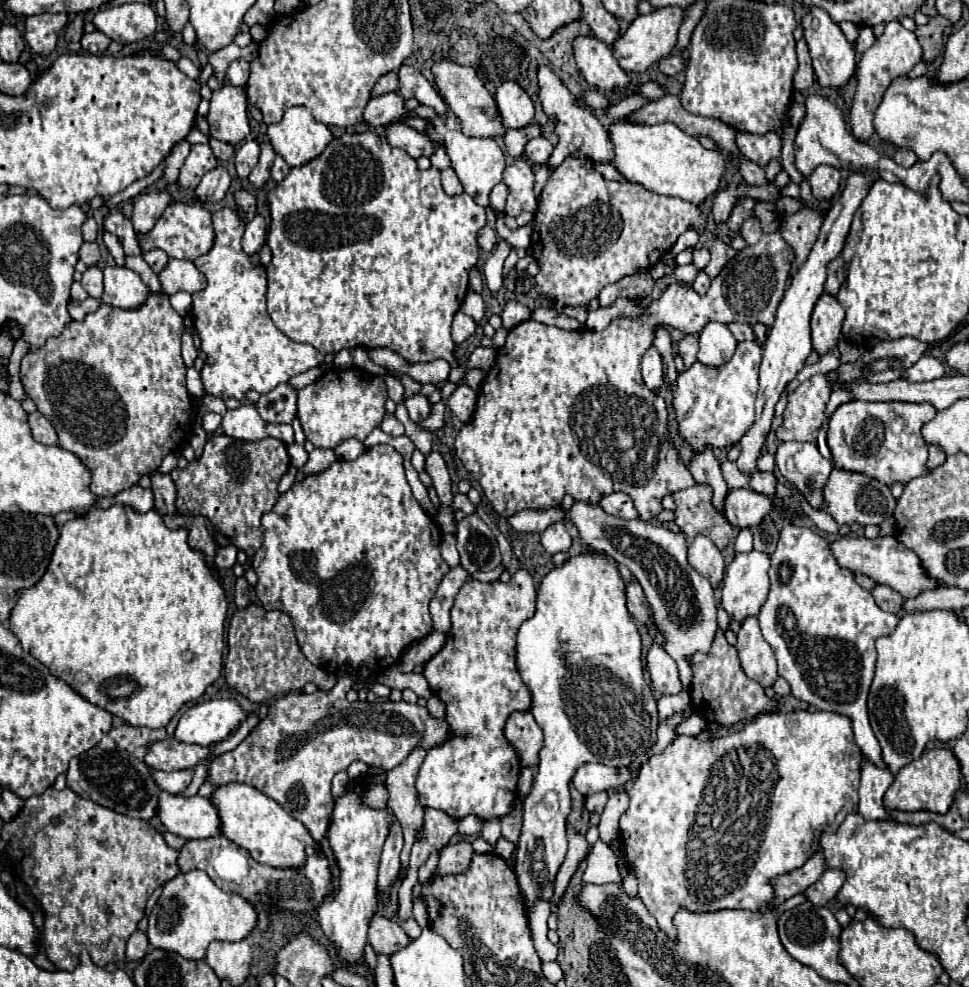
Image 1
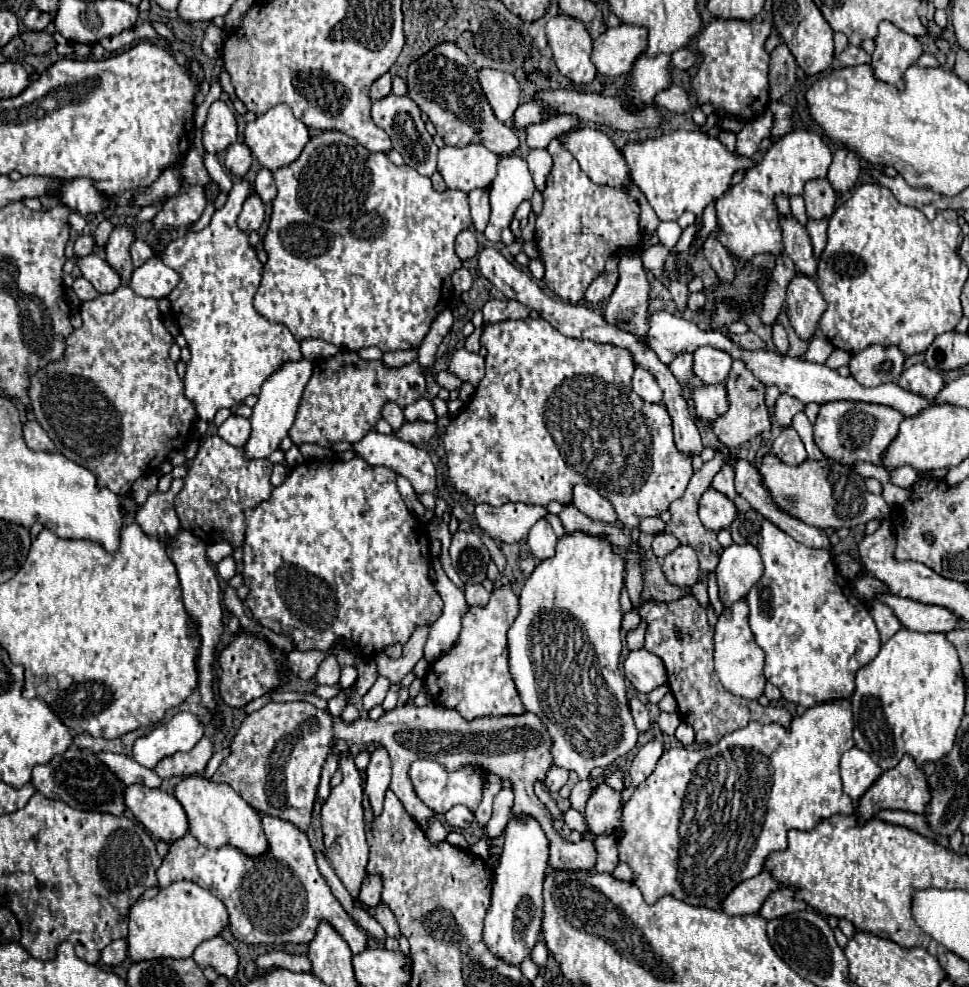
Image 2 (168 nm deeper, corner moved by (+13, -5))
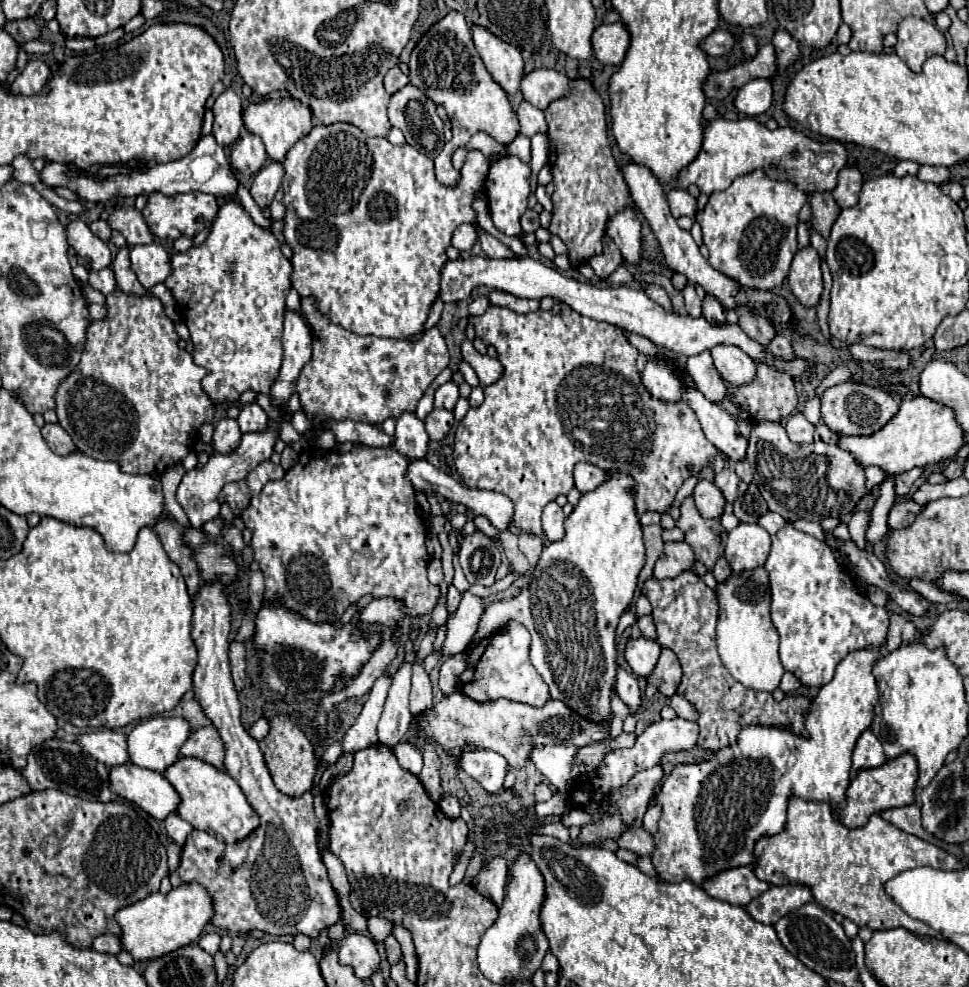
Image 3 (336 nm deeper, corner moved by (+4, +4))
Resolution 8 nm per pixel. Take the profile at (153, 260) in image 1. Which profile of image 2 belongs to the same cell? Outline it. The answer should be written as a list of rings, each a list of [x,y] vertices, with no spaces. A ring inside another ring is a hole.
[[[135,240],[131,244],[131,260],[133,260],[133,266],[141,266],[145,260],[149,260],[153,256],[153,250],[149,248],[149,244],[145,244],[143,240]]]

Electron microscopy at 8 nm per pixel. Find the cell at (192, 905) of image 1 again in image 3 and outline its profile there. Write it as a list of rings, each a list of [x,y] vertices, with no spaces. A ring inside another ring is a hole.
[[[184,883],[180,887],[174,887],[168,895],[162,895],[160,891],[152,893],[146,899],[136,901],[134,905],[128,905],[116,913],[116,921],[122,925],[122,947],[136,961],[150,961],[194,943],[212,917],[212,895],[198,883]]]

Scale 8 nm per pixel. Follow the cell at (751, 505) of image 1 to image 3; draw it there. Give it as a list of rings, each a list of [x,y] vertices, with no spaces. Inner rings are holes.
[[[702,479],[696,485],[694,501],[696,501],[700,515],[706,517],[706,519],[718,519],[724,513],[724,507],[726,507],[726,499],[724,499],[722,491],[706,479]]]

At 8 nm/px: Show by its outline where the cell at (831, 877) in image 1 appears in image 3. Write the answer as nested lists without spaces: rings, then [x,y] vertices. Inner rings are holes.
[[[772,885],[766,893],[756,897],[754,901],[750,901],[746,905],[746,911],[756,921],[774,925],[788,911],[794,911],[808,901],[812,901],[812,893],[804,885],[784,885],[784,887]]]

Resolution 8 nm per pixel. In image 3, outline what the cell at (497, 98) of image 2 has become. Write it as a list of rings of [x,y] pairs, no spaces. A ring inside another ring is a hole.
[[[472,25],[472,39],[494,81],[508,95],[520,93],[520,81],[524,77],[524,61],[520,51],[504,41],[498,41],[490,31],[478,25]]]

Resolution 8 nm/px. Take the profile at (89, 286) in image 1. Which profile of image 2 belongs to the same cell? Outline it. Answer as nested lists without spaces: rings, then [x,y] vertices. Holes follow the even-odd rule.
[[[75,278],[75,282],[73,282],[73,292],[77,294],[77,298],[79,300],[93,300],[93,298],[97,298],[99,296],[99,292],[93,288],[93,284],[89,282],[89,280],[85,280],[85,278]]]

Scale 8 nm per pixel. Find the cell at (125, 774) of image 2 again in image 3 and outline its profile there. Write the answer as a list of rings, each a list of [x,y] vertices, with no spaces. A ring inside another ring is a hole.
[[[112,729],[84,733],[78,737],[78,743],[82,745],[82,749],[86,749],[86,753],[90,753],[94,759],[98,759],[110,767],[130,763],[128,743],[126,743],[124,733],[118,733]]]

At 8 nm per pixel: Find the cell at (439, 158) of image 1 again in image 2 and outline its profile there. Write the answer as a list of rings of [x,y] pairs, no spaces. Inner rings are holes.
[[[389,94],[377,102],[373,102],[373,120],[379,128],[383,128],[391,142],[393,142],[393,148],[403,156],[405,164],[415,168],[419,174],[423,176],[431,176],[435,170],[437,170],[437,146],[433,142],[433,136],[429,136],[429,132],[425,130],[425,122],[421,120],[421,110],[419,106],[409,98],[409,96],[395,96],[395,94]],[[395,116],[397,116],[397,132],[393,130],[393,122],[395,122]]]

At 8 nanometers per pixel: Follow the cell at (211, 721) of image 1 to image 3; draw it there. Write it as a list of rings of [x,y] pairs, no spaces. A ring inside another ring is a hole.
[[[150,717],[128,735],[130,761],[138,767],[164,773],[178,761],[178,749],[190,737],[184,717]]]

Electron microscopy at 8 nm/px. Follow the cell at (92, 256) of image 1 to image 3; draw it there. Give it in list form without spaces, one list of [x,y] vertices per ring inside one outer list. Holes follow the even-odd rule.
[[[98,219],[98,221],[92,221],[92,223],[90,223],[90,231],[92,231],[96,237],[100,237],[102,241],[108,241],[112,229],[110,229],[110,225],[108,225],[106,221]]]

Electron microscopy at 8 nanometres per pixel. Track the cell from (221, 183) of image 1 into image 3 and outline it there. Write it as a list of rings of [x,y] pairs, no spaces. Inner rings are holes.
[[[192,191],[192,193],[178,195],[178,197],[162,197],[162,193],[152,193],[148,197],[146,209],[142,211],[142,217],[156,237],[178,239],[180,235],[194,237],[196,233],[200,233],[206,225],[214,221],[216,211],[218,211],[218,203],[216,203],[216,197],[210,193]]]

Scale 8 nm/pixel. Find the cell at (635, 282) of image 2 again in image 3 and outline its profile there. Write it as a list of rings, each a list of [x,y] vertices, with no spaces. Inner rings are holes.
[[[626,209],[608,221],[606,235],[618,245],[626,263],[640,263],[642,259],[642,225],[634,209]]]

